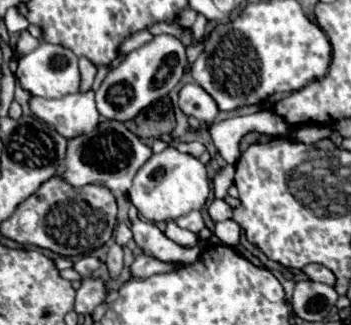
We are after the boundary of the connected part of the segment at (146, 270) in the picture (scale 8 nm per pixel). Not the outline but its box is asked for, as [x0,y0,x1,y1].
[131,253,175,279]

